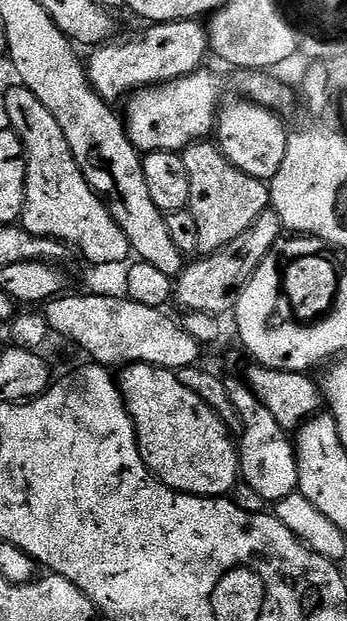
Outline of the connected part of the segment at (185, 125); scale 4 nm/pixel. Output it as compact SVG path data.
M200 70L182 76L180 80L170 80L168 84L156 84L154 88L141 88L132 92L126 101L127 116L125 112L125 127L127 137L133 142L133 146L139 149L140 153L149 152L178 152L190 144L198 144L206 141L214 133L217 117L221 107L219 100L219 80L208 70Z

